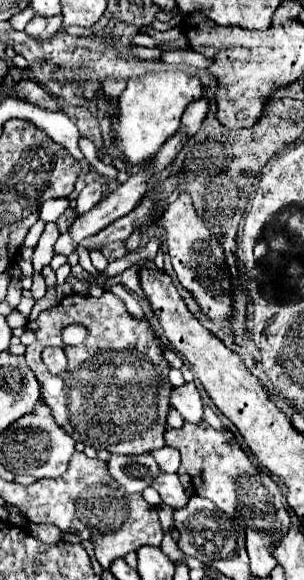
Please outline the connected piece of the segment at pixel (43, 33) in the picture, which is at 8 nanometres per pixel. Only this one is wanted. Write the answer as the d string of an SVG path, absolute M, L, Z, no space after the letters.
M33 16L33 20L25 26L25 32L35 38L35 40L45 40L49 38L53 32L57 32L61 26L61 16Z

